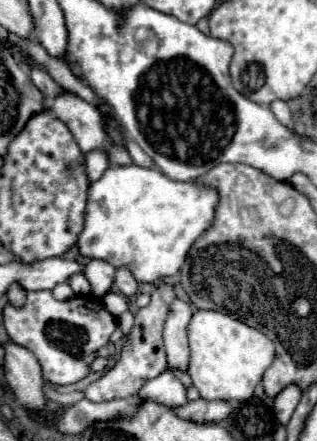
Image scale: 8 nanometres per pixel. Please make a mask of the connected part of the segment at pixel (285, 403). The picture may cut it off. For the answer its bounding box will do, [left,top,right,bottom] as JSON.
[275,384,301,424]

